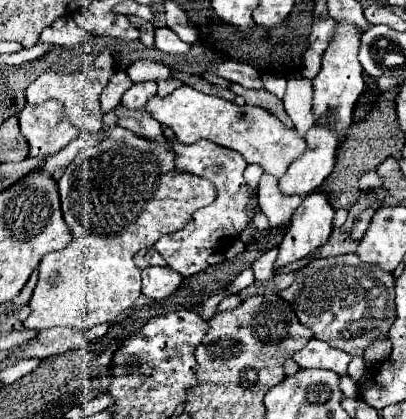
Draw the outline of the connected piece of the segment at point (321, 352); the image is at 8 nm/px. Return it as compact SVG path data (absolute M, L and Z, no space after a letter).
M309 340L309 344L305 348L301 348L299 352L293 354L295 362L301 368L325 368L325 370L333 370L337 374L345 374L347 364L351 362L351 356L343 350L337 350L329 344L325 344L323 340Z

